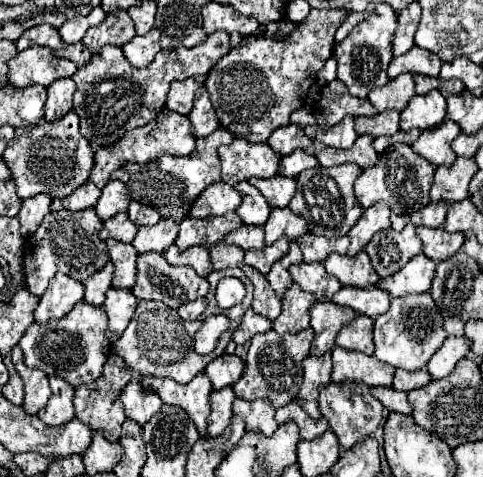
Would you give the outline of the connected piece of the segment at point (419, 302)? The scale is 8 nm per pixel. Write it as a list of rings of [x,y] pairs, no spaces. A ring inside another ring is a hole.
[[[430,293],[396,297],[392,299],[390,309],[384,315],[378,315],[374,321],[374,345],[376,345],[374,357],[392,367],[418,371],[438,351],[438,347],[446,337],[448,335],[442,325],[442,313],[438,313],[438,305],[434,305]]]

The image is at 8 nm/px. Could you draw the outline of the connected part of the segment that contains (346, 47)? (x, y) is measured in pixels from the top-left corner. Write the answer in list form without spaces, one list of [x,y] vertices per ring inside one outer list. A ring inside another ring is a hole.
[[[380,3],[368,19],[364,19],[362,23],[358,23],[350,35],[336,45],[334,49],[334,57],[338,59],[338,79],[350,89],[350,93],[354,97],[366,97],[370,89],[374,87],[382,87],[388,83],[388,63],[392,59],[392,35],[396,29],[396,11],[386,5]]]

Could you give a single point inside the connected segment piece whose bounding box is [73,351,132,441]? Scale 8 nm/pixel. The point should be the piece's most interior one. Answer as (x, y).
(98, 404)

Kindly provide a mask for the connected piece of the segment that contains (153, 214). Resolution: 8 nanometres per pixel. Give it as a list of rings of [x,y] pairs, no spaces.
[[[132,201],[132,203],[130,203],[128,213],[130,213],[130,219],[132,219],[138,227],[142,227],[142,225],[154,225],[154,223],[160,219],[160,213],[158,213],[156,209],[152,209],[152,207],[148,207],[148,205],[142,205],[142,203],[138,203],[138,201]]]

